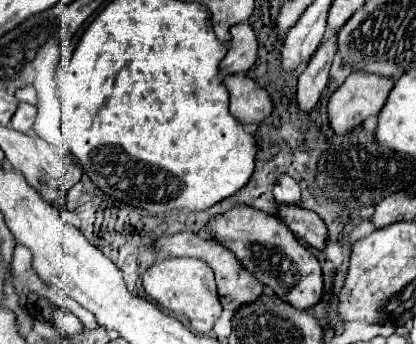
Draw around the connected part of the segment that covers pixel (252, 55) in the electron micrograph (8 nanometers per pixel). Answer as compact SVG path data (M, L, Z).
M248 22L232 26L230 34L232 34L232 44L226 58L220 64L220 72L222 74L248 72L258 60L258 38Z

